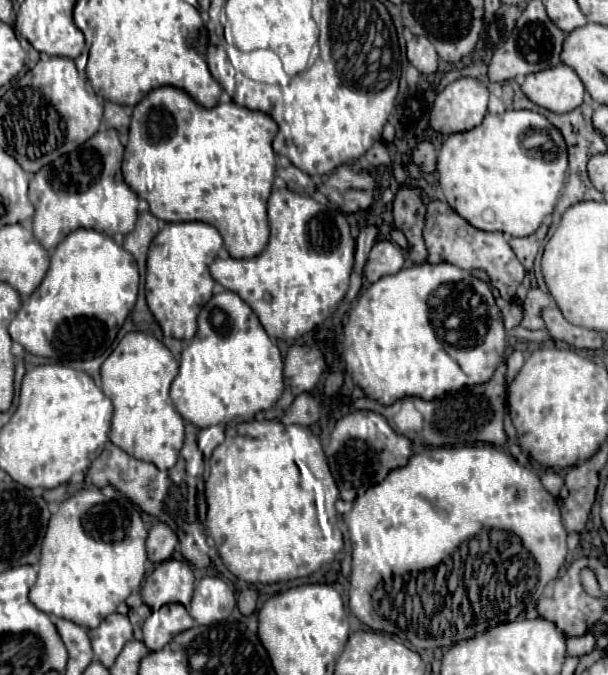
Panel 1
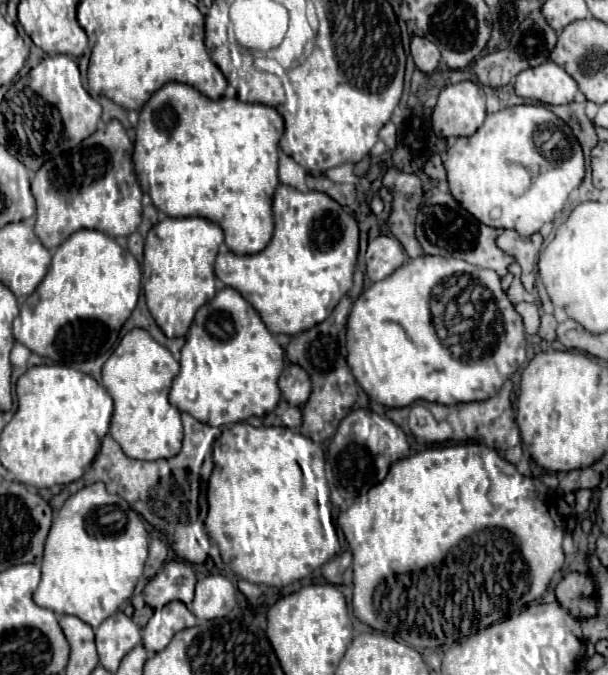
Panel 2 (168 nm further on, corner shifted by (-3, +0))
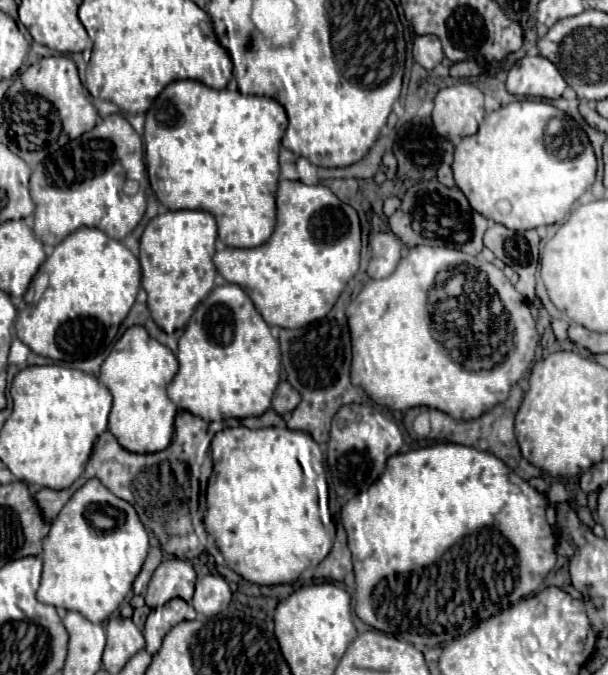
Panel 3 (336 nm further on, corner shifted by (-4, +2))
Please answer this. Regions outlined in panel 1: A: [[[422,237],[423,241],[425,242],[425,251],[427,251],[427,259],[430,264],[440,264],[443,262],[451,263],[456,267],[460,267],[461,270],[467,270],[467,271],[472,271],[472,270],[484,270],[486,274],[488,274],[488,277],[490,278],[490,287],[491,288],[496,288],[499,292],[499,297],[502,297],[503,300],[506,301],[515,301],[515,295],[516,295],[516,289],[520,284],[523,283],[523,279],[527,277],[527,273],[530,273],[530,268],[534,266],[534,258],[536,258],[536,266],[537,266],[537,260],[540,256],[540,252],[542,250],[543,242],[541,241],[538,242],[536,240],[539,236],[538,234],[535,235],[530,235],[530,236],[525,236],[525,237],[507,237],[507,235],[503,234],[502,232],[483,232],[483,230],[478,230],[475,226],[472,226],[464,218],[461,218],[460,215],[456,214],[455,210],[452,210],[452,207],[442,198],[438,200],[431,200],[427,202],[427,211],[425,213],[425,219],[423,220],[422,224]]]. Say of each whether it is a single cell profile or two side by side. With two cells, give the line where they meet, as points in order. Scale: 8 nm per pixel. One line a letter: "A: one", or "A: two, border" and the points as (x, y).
A: two, border (508, 238), (509, 246), (527, 272)

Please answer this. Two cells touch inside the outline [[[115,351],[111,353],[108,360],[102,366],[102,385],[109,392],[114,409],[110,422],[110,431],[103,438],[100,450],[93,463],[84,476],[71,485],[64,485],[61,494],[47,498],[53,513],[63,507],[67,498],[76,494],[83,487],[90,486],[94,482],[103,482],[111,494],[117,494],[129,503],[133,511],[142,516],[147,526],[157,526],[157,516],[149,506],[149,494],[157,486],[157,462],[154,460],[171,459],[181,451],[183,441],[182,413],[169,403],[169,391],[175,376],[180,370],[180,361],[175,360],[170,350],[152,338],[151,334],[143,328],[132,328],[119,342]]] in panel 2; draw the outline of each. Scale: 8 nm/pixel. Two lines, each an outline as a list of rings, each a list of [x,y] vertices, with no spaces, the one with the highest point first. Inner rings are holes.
[[[132,328],[114,350],[102,366],[102,385],[114,403],[108,434],[131,459],[154,461],[175,457],[183,441],[182,413],[169,403],[168,397],[180,361],[143,328]]]
[[[107,434],[105,438],[103,438],[100,450],[98,450],[98,454],[86,474],[71,485],[64,485],[61,488],[61,490],[63,490],[61,494],[57,494],[57,496],[53,496],[53,498],[47,498],[47,501],[53,513],[55,513],[63,507],[67,498],[70,498],[72,494],[76,494],[78,490],[82,490],[83,487],[86,485],[90,486],[94,482],[103,482],[106,490],[111,494],[117,494],[120,498],[124,498],[133,511],[142,516],[147,526],[153,528],[157,526],[157,516],[155,516],[155,512],[153,512],[151,506],[149,506],[149,498],[151,498],[149,494],[151,494],[151,490],[157,486],[157,481],[159,481],[159,478],[157,478],[157,462],[129,458],[129,456],[125,455],[119,443],[115,441],[110,434]]]

